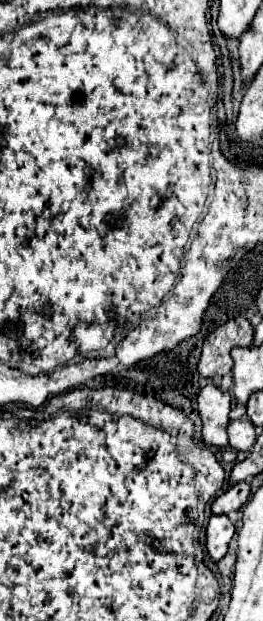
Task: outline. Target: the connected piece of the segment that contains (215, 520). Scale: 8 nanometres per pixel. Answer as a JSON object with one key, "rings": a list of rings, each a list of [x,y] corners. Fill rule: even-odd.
{"rings":[[[211,516],[207,526],[205,548],[213,562],[219,562],[227,554],[233,534],[235,534],[235,526],[227,516]]]}

